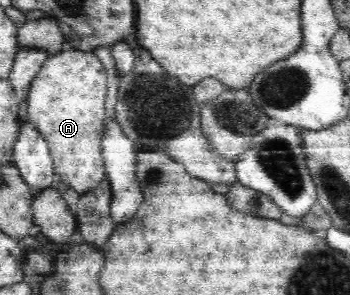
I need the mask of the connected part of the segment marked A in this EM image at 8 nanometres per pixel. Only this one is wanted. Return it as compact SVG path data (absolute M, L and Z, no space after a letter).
M77 49L49 55L28 91L30 125L45 137L61 181L83 194L105 178L101 137L105 131L107 74L103 63L89 52Z

